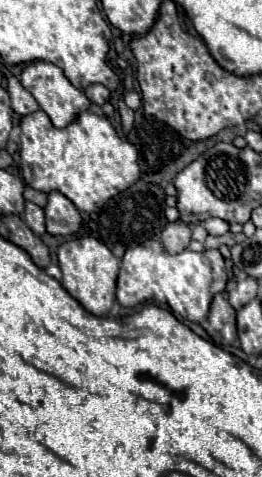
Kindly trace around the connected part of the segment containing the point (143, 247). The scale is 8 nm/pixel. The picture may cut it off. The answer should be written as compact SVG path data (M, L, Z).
M148 240L126 250L116 280L116 300L124 308L154 302L172 308L172 312L184 320L202 322L208 316L212 296L226 290L226 282L228 272L224 268L224 258L220 250L184 250L180 254L168 254L160 242Z

